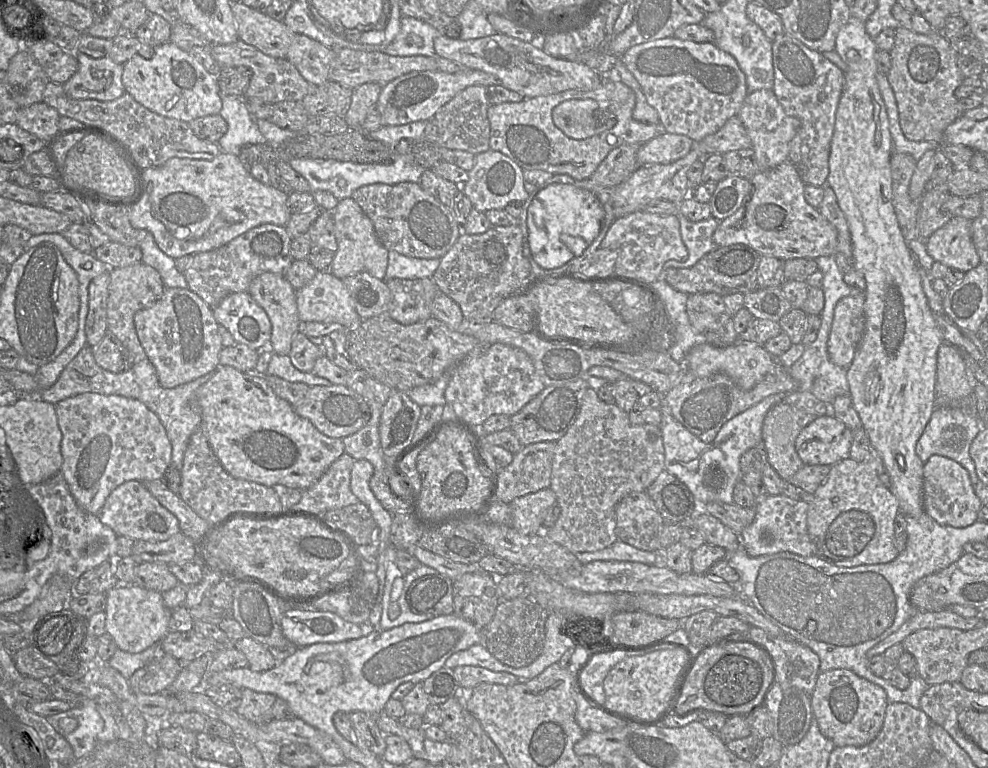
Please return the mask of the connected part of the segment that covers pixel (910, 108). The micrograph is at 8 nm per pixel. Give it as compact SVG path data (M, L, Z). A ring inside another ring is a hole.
M901 26L895 30L895 43L889 53L891 68L886 77L895 95L904 136L915 142L931 141L943 145L945 130L963 113L955 96L955 90L964 79L957 65L958 51L941 32L918 34Z

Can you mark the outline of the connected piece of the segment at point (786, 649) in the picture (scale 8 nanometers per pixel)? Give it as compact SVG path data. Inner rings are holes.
M755 626L750 627L748 638L770 655L774 666L775 682L783 688L797 688L808 695L812 694L820 673L820 660L809 647L788 636L772 637L761 628Z

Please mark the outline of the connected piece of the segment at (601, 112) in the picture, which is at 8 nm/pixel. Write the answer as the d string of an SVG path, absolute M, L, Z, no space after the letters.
M593 99L567 100L557 105L552 111L555 126L566 136L575 140L584 140L612 129L617 119L608 111L609 101L597 102Z

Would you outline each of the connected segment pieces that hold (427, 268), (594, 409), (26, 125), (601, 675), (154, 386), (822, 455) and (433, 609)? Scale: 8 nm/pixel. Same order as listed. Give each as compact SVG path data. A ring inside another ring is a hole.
M388 250L388 265L384 281L390 279L432 278L440 264L440 259L422 259L402 255Z
M589 387L584 394L576 421L556 444L550 488L556 494L561 513L555 525L542 530L541 533L573 554L594 552L611 546L617 540L616 505L632 492L646 491L665 469L660 426L631 424L629 413L616 404L603 402L597 396L596 391Z
M41 101L20 108L16 124L44 141L59 129L59 119L57 110Z
M615 651L594 656L582 671L580 681L583 689L598 702L605 702L604 679L609 671L620 661L635 652Z
M86 345L66 365L52 386L44 390L37 389L33 392L22 393L19 399L42 399L57 404L68 397L92 392L139 400L160 419L172 447L171 464L180 470L189 439L194 431L201 427L201 415L196 399L197 392L211 376L212 373L208 373L186 384L174 388L163 388L159 383L156 369L148 358L129 366L123 372L113 373L101 368L96 363L93 348Z
M832 414L815 418L804 427L795 449L805 465L833 466L850 457L852 431Z
M438 571L424 575L410 585L406 600L416 614L453 614L453 580Z

